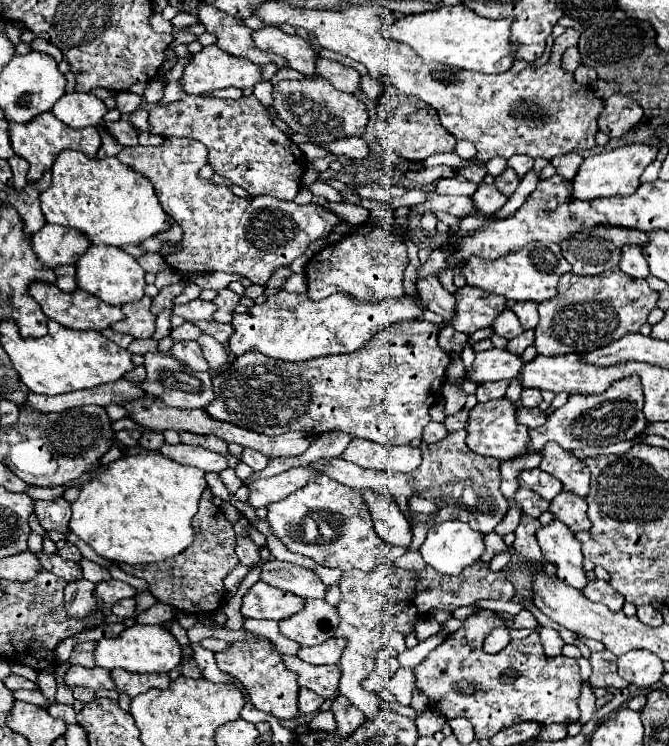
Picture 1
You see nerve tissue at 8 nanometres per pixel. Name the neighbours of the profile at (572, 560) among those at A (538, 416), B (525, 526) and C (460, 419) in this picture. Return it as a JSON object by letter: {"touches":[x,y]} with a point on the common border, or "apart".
{"A":"apart","B":{"touches":[542,553]},"C":"apart"}

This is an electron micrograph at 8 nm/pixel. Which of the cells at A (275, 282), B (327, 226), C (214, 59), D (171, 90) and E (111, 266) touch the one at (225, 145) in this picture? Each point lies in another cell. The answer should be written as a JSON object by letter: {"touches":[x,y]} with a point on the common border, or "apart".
{"A":"apart","B":{"touches":[194,140]},"C":{"touches":[198,95]},"D":{"touches":[172,101]},"E":"apart"}

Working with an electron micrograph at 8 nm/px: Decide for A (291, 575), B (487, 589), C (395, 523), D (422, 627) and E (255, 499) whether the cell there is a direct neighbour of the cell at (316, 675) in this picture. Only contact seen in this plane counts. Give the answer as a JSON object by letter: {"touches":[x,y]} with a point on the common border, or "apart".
{"A":"apart","B":{"touches":[340,677]},"C":"apart","D":"apart","E":"apart"}

